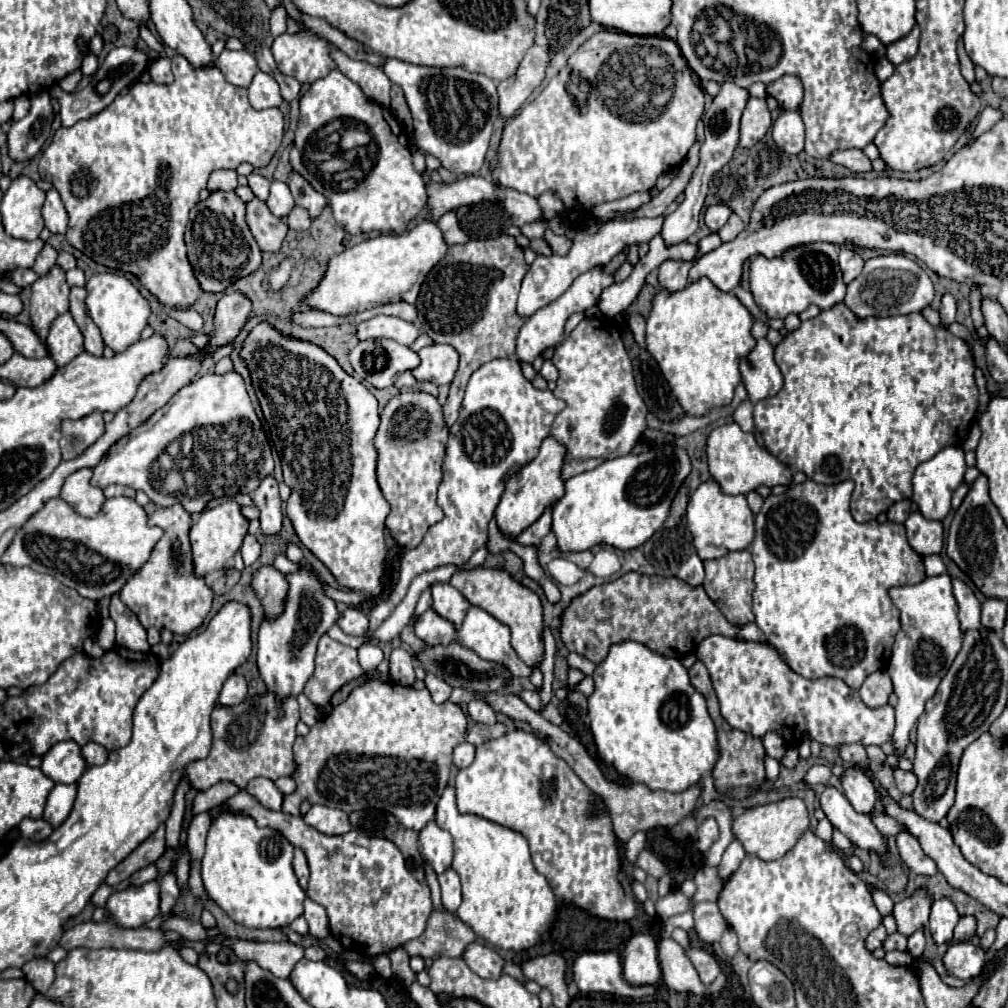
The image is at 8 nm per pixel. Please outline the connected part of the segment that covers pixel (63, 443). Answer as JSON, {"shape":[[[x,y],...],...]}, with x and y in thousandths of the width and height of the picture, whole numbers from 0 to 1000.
{"shape":[[[91,409],[79,417],[63,417],[60,421],[60,446],[62,456],[71,456],[79,452],[87,442],[91,442],[103,431],[103,417],[99,409]]]}

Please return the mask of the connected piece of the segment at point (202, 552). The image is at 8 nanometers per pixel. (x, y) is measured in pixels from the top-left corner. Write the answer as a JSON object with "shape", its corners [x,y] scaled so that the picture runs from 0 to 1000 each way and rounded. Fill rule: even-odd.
{"shape":[[[222,498],[210,506],[202,506],[196,514],[196,518],[188,524],[188,540],[190,540],[190,558],[192,558],[192,569],[202,573],[204,569],[212,565],[220,565],[224,556],[230,554],[246,528],[246,516],[238,510],[238,502],[234,498]]]}

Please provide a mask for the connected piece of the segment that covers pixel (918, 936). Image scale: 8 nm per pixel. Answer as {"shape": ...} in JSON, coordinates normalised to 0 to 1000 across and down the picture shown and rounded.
{"shape":[[[909,923],[907,927],[901,929],[901,944],[905,948],[915,948],[917,942],[917,923]]]}

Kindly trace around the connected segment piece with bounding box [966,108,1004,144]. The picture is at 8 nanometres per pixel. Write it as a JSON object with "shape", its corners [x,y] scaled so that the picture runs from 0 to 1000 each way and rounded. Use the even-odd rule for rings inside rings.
{"shape":[[[976,107],[974,113],[972,113],[972,119],[970,119],[970,125],[968,125],[968,129],[962,133],[962,137],[960,137],[958,143],[964,143],[972,133],[976,133],[978,129],[982,129],[994,115],[996,115],[994,109],[988,109],[988,107]]]}

